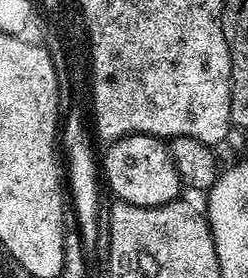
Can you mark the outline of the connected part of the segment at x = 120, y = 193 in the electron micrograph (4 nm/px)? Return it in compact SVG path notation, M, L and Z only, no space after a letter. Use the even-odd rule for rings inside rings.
M130 134L112 141L106 150L101 168L102 171L103 168L105 170L107 182L116 199L138 206L153 207L174 202L180 197L179 190L181 191L183 185L170 158L168 145L162 139L147 134Z

